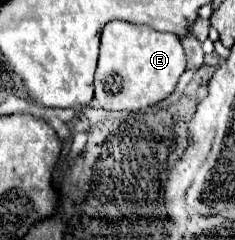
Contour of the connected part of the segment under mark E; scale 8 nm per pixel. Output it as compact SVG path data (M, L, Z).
M110 21L102 29L100 59L94 79L94 101L106 111L138 111L164 101L184 73L186 57L174 33L160 33L146 25Z

